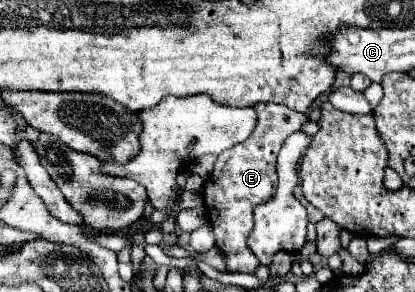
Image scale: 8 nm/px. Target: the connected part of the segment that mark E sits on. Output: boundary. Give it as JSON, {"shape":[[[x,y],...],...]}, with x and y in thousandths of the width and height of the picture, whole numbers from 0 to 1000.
{"shape":[[[617,356],[612,370],[622,384],[622,418],[607,466],[593,486],[525,534],[516,589],[496,616],[487,658],[501,753],[520,808],[516,849],[525,849],[530,870],[540,877],[549,932],[598,932],[598,938],[607,938],[622,918],[617,877],[593,842],[593,815],[612,781],[607,726],[622,699],[646,692],[660,671],[660,637],[670,630],[665,541],[670,514],[680,507],[680,486],[699,459],[723,445],[733,418],[742,418],[737,390],[694,377],[680,356]]]}

